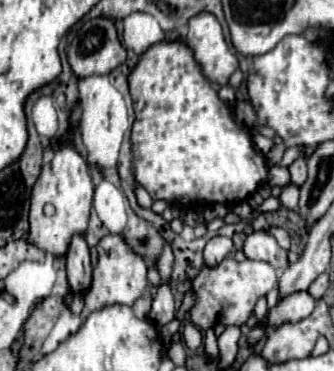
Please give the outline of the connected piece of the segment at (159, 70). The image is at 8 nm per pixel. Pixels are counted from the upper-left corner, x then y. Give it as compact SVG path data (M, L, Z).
M162 40L154 46L150 46L142 56L140 62L132 68L132 72L128 74L128 84L130 84L130 96L134 102L134 112L136 112L136 120L134 120L134 128L132 128L132 156L134 156L134 178L138 184L142 184L148 194L152 196L152 200L164 200L168 204L180 204L180 206L192 206L194 202L202 202L202 204L230 204L230 202L240 202L246 200L248 196L252 196L256 192L256 188L268 178L268 164L266 158L260 150L254 148L252 142L252 134L234 120L232 110L228 104L224 104L218 98L218 92L212 90L210 80L204 76L202 66L196 62L192 48L186 44L186 40Z

